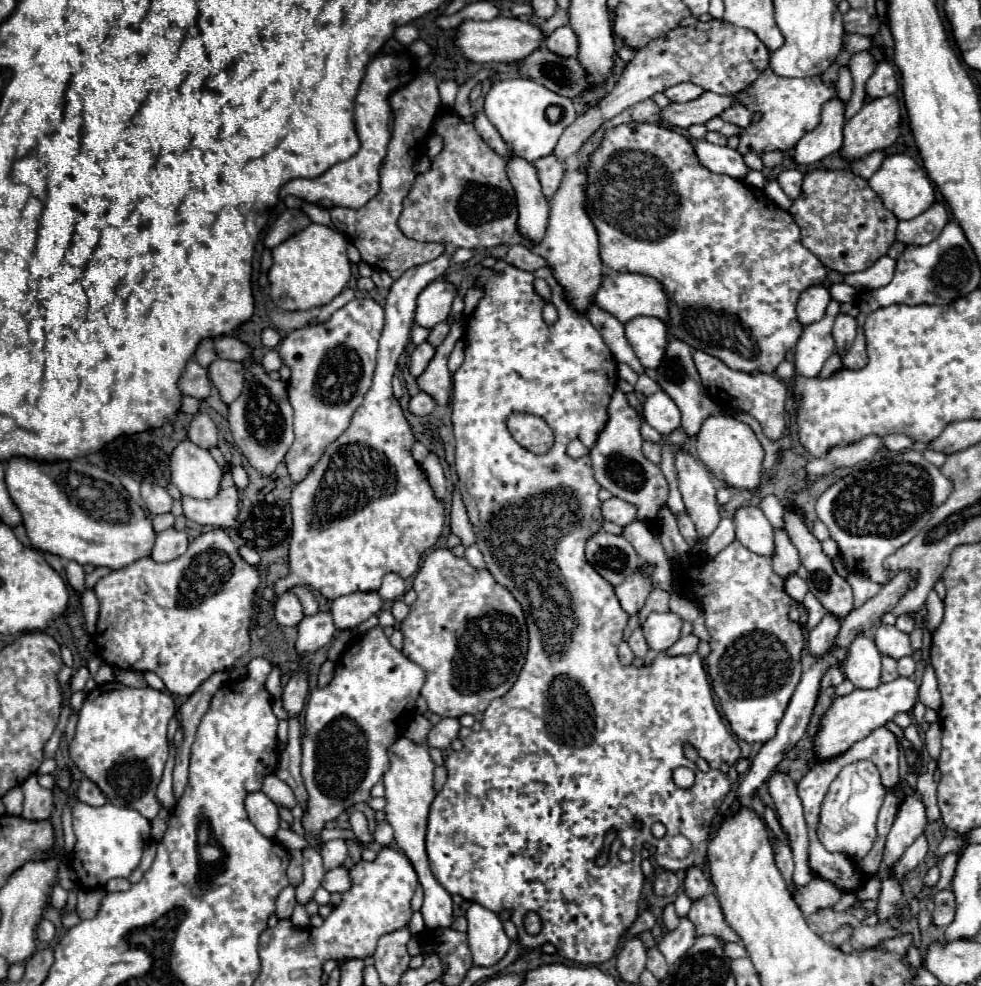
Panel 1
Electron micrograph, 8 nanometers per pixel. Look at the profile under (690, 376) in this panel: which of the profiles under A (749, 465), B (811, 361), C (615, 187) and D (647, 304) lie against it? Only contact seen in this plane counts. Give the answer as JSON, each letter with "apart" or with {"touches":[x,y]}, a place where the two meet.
{"A":{"touches":[703,422]},"B":"apart","C":{"touches":[683,343]},"D":"apart"}

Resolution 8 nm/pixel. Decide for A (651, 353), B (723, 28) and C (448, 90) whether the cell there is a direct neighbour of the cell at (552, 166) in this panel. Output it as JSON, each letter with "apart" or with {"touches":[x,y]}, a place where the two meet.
{"A":"apart","B":{"touches":[558,157]},"C":"apart"}

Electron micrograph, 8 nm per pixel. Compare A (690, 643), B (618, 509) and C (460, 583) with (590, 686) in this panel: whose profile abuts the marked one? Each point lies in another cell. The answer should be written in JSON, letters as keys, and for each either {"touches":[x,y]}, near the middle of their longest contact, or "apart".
{"A":{"touches":[679,654]},"B":{"touches":[600,511]},"C":{"touches":[527,633]}}

